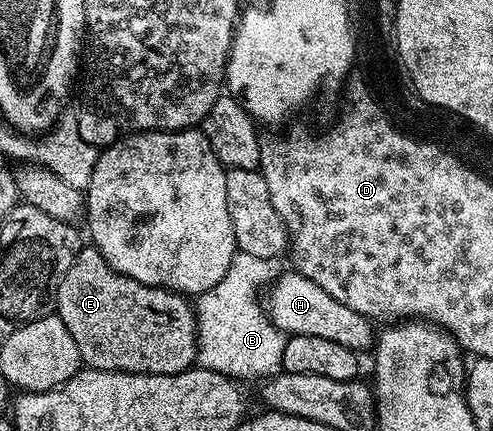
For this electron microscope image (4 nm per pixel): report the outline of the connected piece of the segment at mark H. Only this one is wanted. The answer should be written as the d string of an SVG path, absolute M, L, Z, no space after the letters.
M290 269L279 275L269 288L269 294L269 317L287 336L324 337L359 353L369 352L376 342L376 327L371 320L348 309L348 305L340 305L336 297L324 293L316 281L308 281L299 271Z

